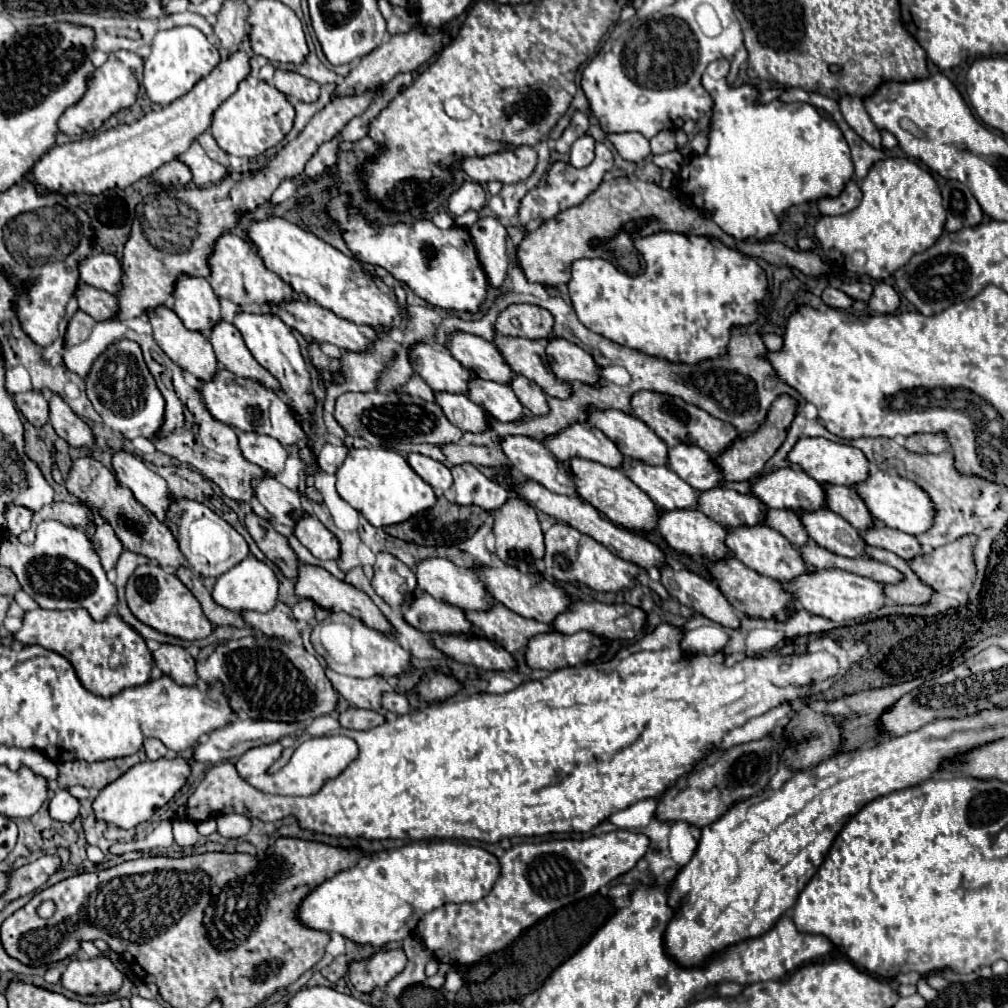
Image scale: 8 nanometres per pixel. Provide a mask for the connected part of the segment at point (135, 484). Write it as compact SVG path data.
M115 451L111 457L111 467L121 485L129 487L139 503L157 515L159 521L167 523L165 515L165 491L167 483L161 475L151 471L139 457L129 451Z

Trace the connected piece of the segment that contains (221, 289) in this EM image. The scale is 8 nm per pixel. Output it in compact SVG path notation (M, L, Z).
M223 233L215 241L213 251L207 257L207 265L211 269L209 283L221 299L229 299L229 301L245 305L245 307L259 305L261 311L267 311L267 303L281 303L285 299L301 297L287 283L281 283L281 279L277 279L277 275L273 275L271 271L265 271L265 265L261 263L261 259L257 259L257 255L253 255L253 251L249 251L249 243L233 233Z

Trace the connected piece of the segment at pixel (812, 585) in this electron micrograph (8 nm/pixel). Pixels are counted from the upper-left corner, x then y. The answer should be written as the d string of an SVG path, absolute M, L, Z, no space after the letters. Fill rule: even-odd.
M811 569L781 585L783 591L787 591L799 607L807 609L809 613L827 617L831 621L853 621L857 617L877 613L885 605L883 587L877 581L841 569Z

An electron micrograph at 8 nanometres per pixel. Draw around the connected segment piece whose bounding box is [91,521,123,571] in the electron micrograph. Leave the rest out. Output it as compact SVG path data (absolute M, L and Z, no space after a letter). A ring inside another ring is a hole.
M105 521L97 523L97 531L95 531L91 543L93 543L93 551L99 555L103 569L105 571L113 569L123 547L121 547L121 541L113 535L113 529Z

